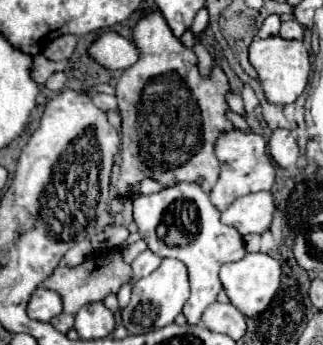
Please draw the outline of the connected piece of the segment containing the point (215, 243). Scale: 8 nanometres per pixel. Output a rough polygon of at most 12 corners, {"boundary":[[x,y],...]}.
{"boundary":[[199,181],[129,187],[133,221],[159,257],[187,265],[197,325],[245,255]]}

